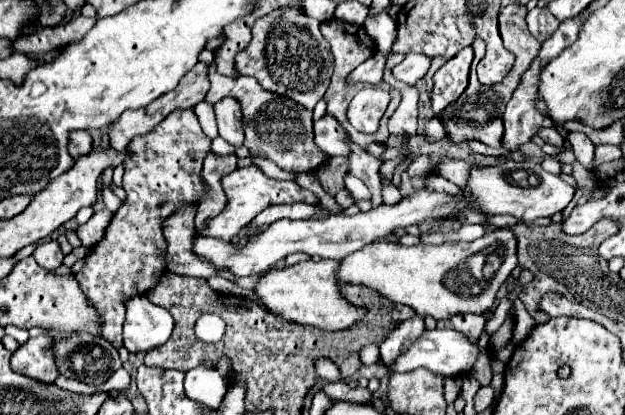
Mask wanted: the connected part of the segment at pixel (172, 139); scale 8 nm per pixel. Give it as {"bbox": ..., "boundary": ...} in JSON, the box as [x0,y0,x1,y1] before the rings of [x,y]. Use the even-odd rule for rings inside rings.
{"bbox":[75,108,211,348],"boundary":[[[189,108],[171,112],[149,134],[133,138],[127,148],[131,148],[131,158],[125,164],[123,176],[125,200],[113,214],[105,236],[85,256],[81,272],[75,274],[81,292],[93,304],[101,320],[101,338],[109,340],[115,348],[123,346],[127,300],[153,290],[167,272],[163,220],[185,206],[199,204],[207,194],[201,168],[207,152],[211,150],[211,140],[203,134],[195,112]]]}

